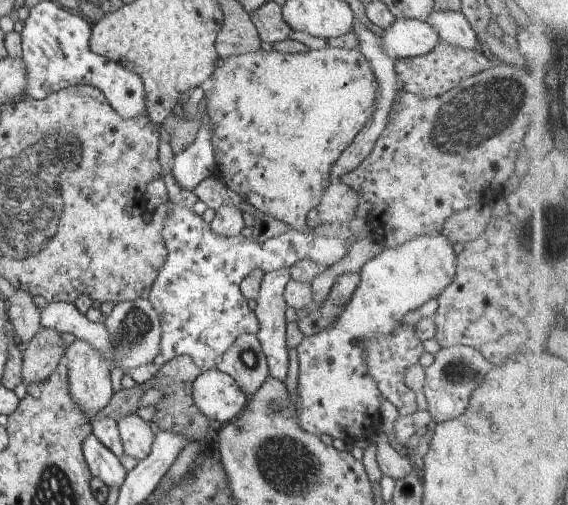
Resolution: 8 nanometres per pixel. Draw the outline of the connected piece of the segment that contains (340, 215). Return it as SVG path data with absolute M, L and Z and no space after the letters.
M340 181L333 182L317 206L319 222L323 225L351 223L360 203L361 199L353 188Z

